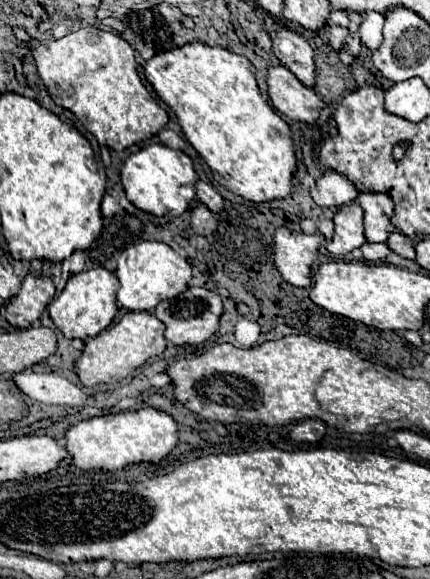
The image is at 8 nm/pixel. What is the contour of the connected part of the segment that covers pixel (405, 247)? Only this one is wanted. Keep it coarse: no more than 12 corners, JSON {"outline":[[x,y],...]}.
{"outline":[[392,232],[386,244],[398,256],[414,260],[410,238]]}

